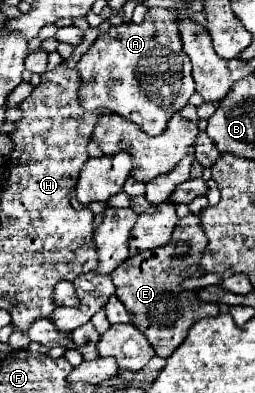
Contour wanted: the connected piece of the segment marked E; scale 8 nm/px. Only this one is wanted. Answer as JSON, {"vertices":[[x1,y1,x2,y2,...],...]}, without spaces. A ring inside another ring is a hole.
{"vertices":[[195,214,185,216,185,234,183,230,179,230,173,236,173,242,165,244,163,248,155,248,155,250,145,250,143,254,135,254,129,256,127,262,123,262,123,266,115,268,115,274,111,274,113,284,117,288,115,296,127,306,127,310,131,310,131,314,135,316,135,326,147,336,147,340,151,342,151,346,155,348,155,354,159,358,169,358,169,354,185,340,187,330,205,316,215,316,219,314,217,304,213,302,195,302,193,308,193,296,195,292,181,288,181,280,183,278,191,278,191,276,201,276,201,272,197,272,197,262,199,262,199,254,205,250,207,238,199,226,199,218],[179,244,187,244,189,252,183,256,175,256,175,250]]}

